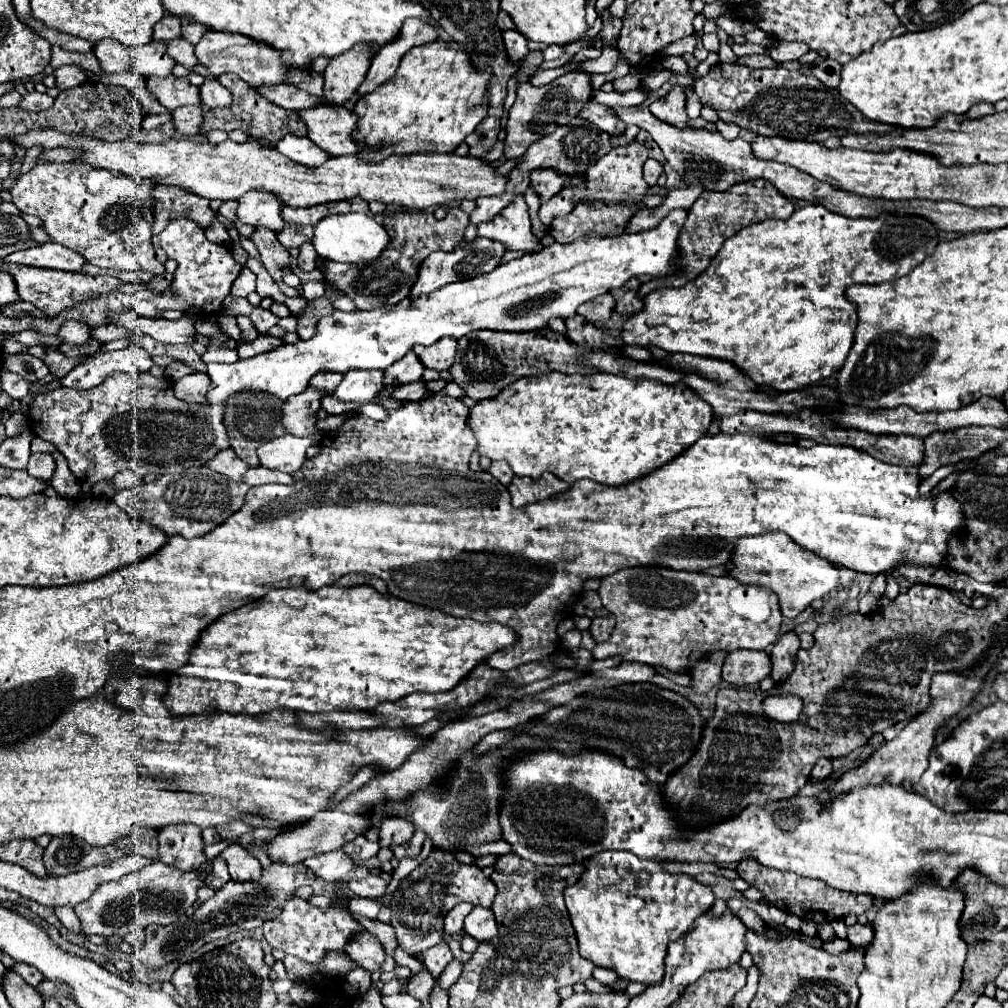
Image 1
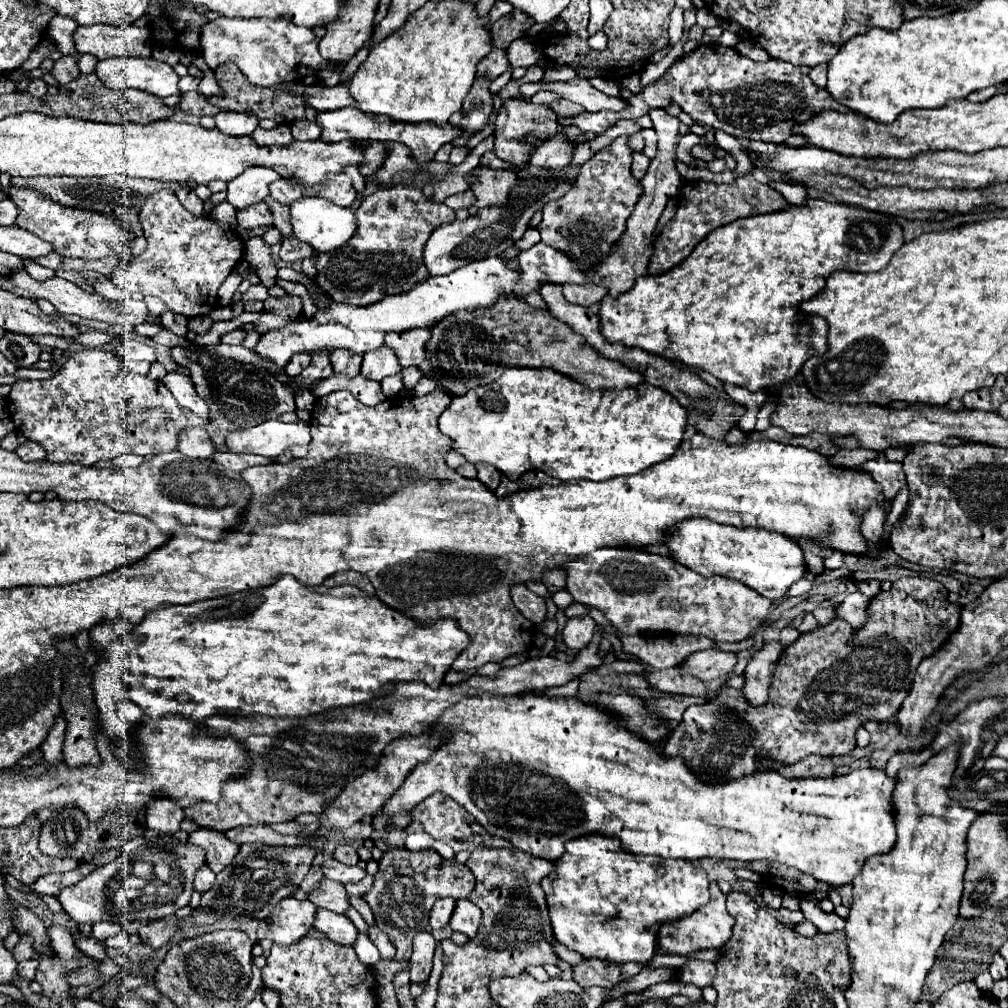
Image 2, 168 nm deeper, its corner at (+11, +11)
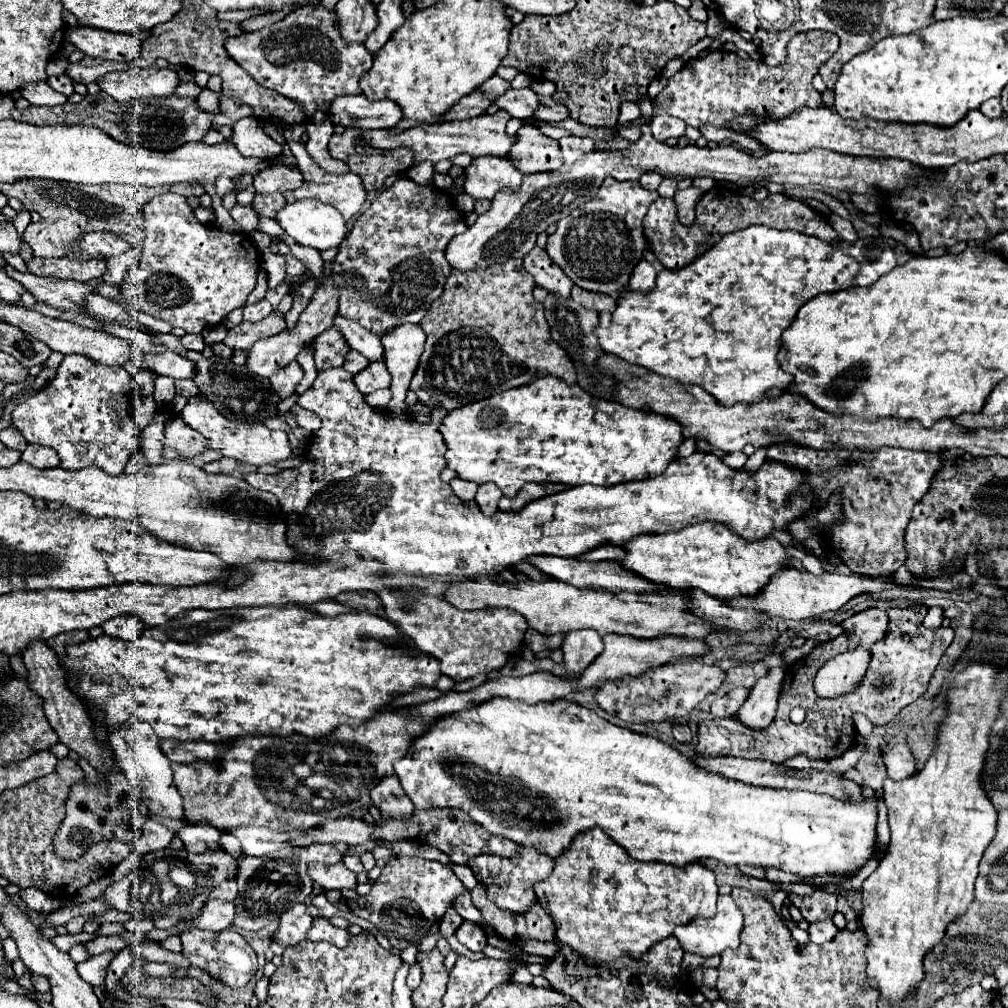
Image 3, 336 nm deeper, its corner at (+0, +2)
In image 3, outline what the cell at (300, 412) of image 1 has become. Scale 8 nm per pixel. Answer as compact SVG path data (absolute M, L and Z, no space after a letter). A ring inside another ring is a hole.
M331 327L325 333L321 333L319 337L315 337L313 345L315 345L315 367L317 367L317 371L341 367L345 355L349 353L349 345L345 343L343 335L335 327Z

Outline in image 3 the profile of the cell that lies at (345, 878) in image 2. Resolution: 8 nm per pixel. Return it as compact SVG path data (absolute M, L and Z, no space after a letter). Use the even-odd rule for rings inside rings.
M313 863L309 869L311 869L309 871L311 879L327 891L329 889L355 889L359 885L357 873L349 871L343 863L337 863L337 865Z

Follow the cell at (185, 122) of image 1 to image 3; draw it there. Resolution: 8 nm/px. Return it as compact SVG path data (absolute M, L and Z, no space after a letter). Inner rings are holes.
M221 97L219 109L221 109L221 113L223 113L227 119L231 119L233 123L239 121L239 119L243 119L243 117L253 115L253 111L251 111L249 105L245 105L245 103L237 101L237 99L229 99L229 97Z

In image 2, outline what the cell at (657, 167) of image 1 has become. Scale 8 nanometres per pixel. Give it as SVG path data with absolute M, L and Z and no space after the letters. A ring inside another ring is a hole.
M636 152L636 154L632 156L632 176L634 176L636 180L642 180L642 178L644 178L648 166L650 166L650 158L648 158L646 154Z

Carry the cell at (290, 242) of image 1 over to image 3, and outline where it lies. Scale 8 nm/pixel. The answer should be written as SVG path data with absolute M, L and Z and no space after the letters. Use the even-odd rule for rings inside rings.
M235 205L231 209L231 217L239 223L243 233L255 233L259 231L259 215L255 213L255 209L251 209L251 205Z

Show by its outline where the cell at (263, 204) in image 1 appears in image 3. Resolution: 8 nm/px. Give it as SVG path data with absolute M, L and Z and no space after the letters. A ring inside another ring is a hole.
M275 165L253 177L253 187L257 193L275 193L285 189L297 189L303 183L301 171L285 165Z

